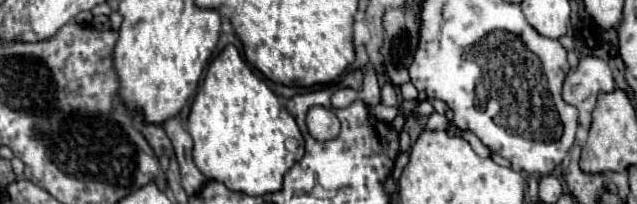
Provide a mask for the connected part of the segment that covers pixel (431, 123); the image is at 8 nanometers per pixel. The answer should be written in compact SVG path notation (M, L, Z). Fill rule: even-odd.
M435 112L435 114L429 116L425 128L427 128L427 130L447 130L447 122L449 122L449 120L447 120L445 116L441 116L441 114Z

